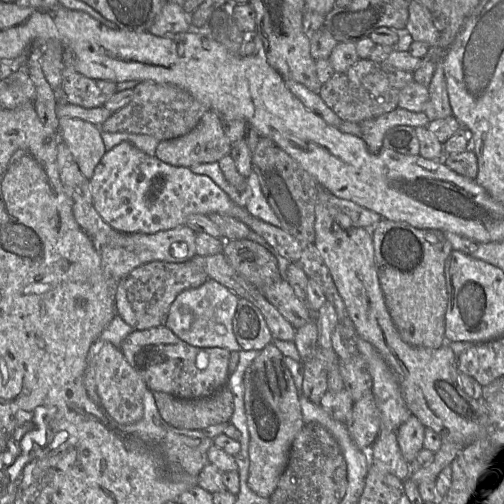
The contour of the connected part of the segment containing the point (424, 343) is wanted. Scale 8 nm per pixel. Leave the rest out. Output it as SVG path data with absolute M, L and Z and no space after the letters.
M384 218L370 232L385 303L402 340L415 347L440 348L447 342L445 264L453 250L451 243L440 230L418 229L406 222Z

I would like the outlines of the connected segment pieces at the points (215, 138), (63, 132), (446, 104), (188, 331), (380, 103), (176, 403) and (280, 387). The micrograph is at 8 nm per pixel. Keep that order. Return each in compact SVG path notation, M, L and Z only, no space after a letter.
M208 110L189 133L160 141L155 156L169 165L189 168L220 161L230 154L231 147L232 144L224 133L220 115Z
M64 117L59 119L58 135L68 146L82 174L91 179L106 152L100 127L79 118Z
M440 61L435 68L428 85L429 99L424 107L424 113L429 121L447 118L452 115L443 63Z
M208 279L197 288L183 290L170 307L166 327L182 341L197 347L219 347L229 351L241 351L232 320L239 297L219 282Z
M359 59L346 71L334 72L331 78L322 85L319 96L342 121L360 123L399 107L401 90L413 81L413 72L400 70L387 61Z
M228 385L208 397L196 399L152 392L162 418L177 428L203 430L211 425L229 423L234 412L234 398Z
M273 342L247 367L243 384L250 435L248 486L258 496L269 498L287 467L292 443L304 425L299 395L284 356Z

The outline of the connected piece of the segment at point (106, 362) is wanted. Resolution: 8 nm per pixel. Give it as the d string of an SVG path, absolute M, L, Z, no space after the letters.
M98 339L90 347L87 364L88 362L92 362L94 366L96 391L106 417L120 424L133 424L140 421L144 415L143 396L149 388L127 362L123 352L113 344Z

